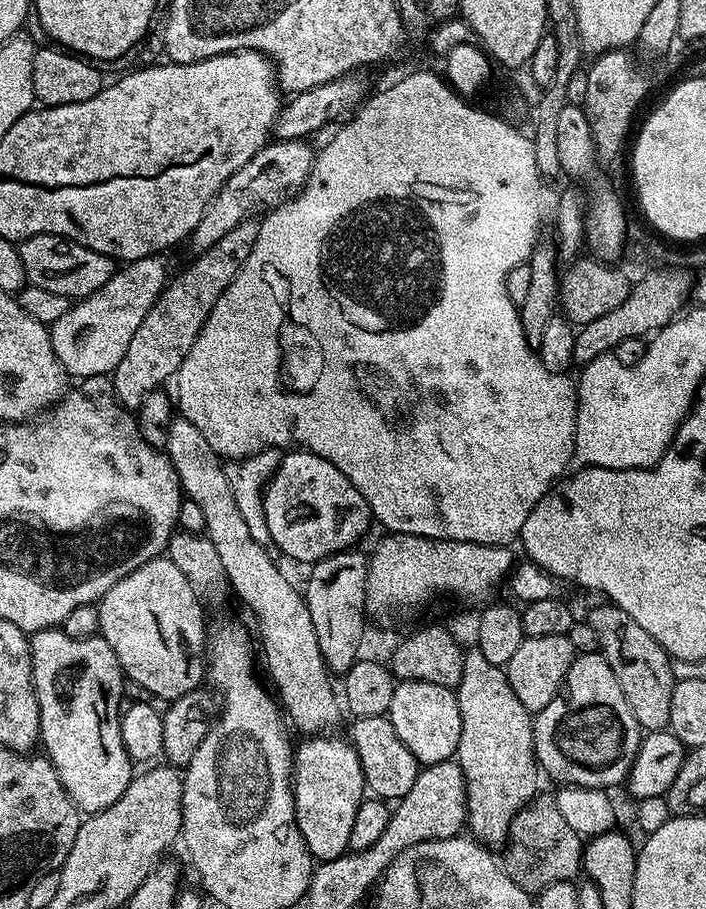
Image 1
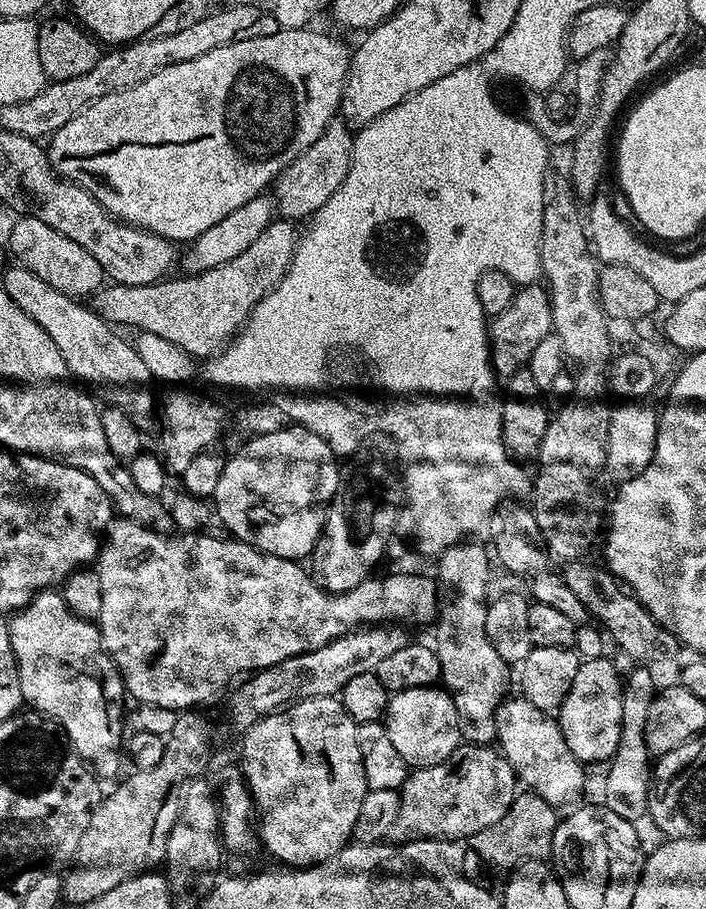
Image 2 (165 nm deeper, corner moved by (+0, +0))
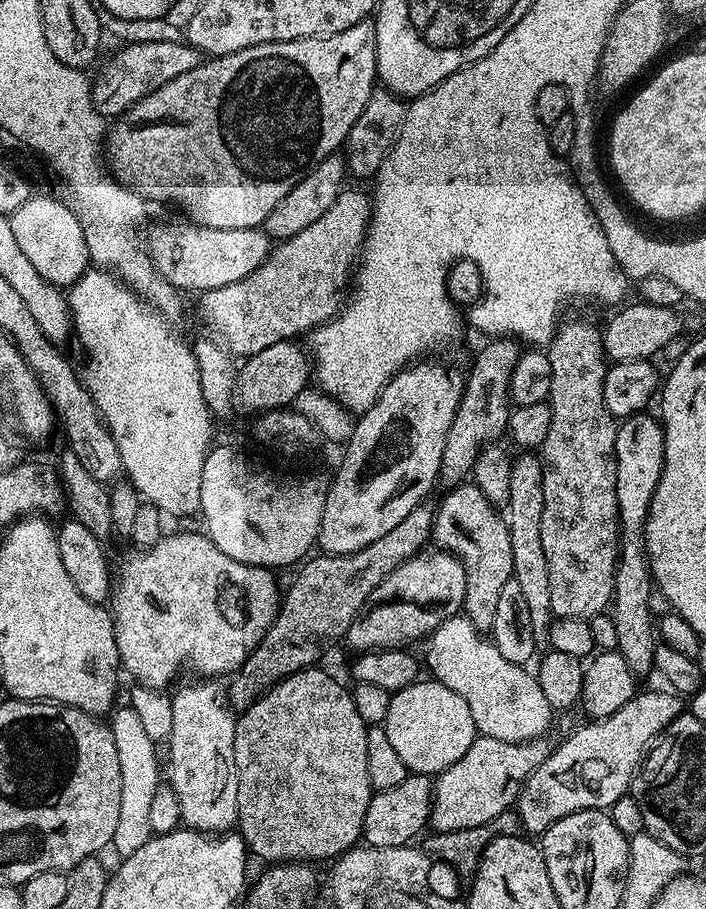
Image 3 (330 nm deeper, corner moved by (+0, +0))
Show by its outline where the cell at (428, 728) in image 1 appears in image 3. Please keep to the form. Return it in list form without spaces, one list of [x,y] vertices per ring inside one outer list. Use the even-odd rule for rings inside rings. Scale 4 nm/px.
[[[431,678],[417,679],[400,692],[393,692],[390,711],[382,727],[386,730],[386,738],[390,738],[394,745],[394,751],[402,757],[402,762],[406,762],[412,774],[446,771],[462,758],[462,754],[466,754],[466,750],[470,750],[478,735],[470,706],[466,706],[464,699],[454,694],[450,686]]]

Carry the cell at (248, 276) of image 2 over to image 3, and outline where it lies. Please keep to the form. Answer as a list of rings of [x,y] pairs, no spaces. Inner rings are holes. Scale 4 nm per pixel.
[[[341,190],[338,198],[334,198],[334,204],[316,222],[310,222],[306,230],[298,230],[298,234],[288,240],[279,241],[260,263],[258,270],[238,282],[230,282],[230,286],[218,286],[209,292],[199,293],[201,322],[233,357],[247,358],[258,354],[258,350],[266,350],[266,346],[274,346],[274,342],[298,338],[296,336],[302,336],[317,325],[325,324],[340,311],[340,291],[349,287],[350,273],[363,249],[368,217],[372,214],[367,191],[348,191]]]

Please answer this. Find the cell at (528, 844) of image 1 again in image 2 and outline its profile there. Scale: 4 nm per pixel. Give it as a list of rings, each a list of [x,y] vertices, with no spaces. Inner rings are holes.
[[[521,791],[514,798],[510,810],[494,822],[494,826],[486,826],[478,834],[470,837],[470,848],[477,852],[488,864],[496,868],[515,870],[528,860],[547,861],[552,854],[554,830],[558,823],[557,809],[546,802],[537,792]]]

